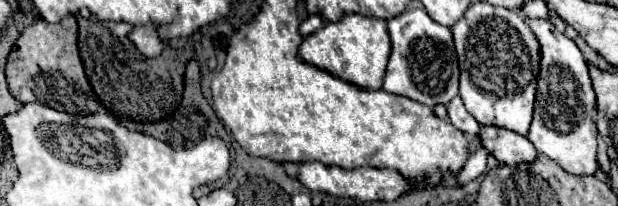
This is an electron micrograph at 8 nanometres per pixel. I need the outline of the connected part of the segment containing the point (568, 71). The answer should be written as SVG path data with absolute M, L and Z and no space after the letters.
M526 19L536 33L542 49L542 69L538 77L534 119L528 131L528 139L538 153L556 161L564 171L572 175L594 175L598 171L596 161L596 97L588 75L588 65L582 51L572 39L560 33L546 19Z

